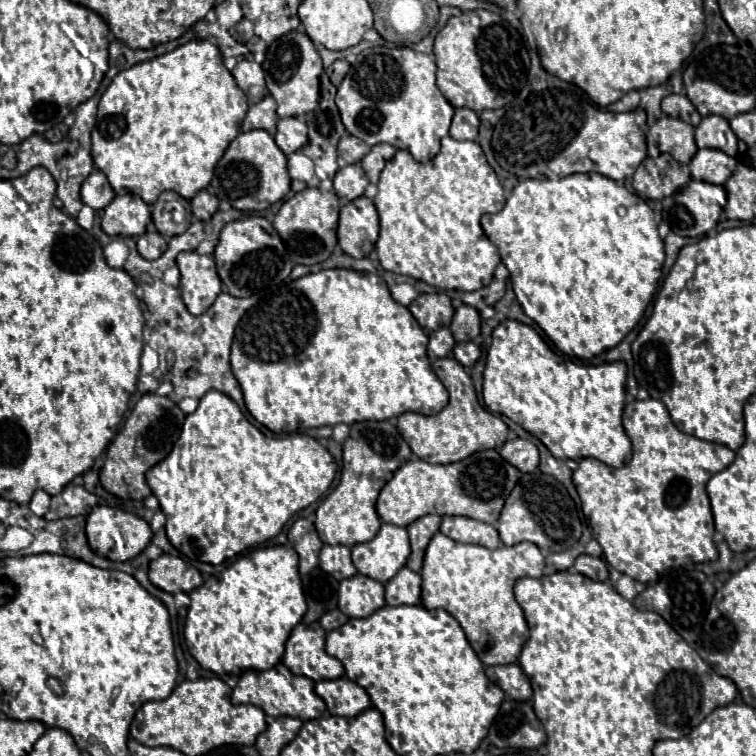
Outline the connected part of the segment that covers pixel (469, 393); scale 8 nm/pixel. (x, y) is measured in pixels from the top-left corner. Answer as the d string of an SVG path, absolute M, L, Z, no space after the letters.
M446 356L446 358L434 360L432 368L436 376L440 378L440 382L444 382L450 394L450 402L436 416L422 416L422 414L410 414L410 412L398 416L398 430L402 438L408 442L408 446L412 448L412 452L430 464L452 464L472 456L474 452L500 448L508 438L508 426L504 424L500 416L494 416L482 408L482 404L478 402L472 378L466 374L464 366L460 366L456 358Z

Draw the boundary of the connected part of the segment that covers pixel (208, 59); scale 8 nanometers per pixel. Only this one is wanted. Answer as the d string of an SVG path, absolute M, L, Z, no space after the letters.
M190 40L168 54L140 62L114 76L100 98L96 126L92 130L94 166L106 174L116 194L132 192L146 204L154 204L164 190L172 190L192 200L210 184L214 166L238 136L246 110L246 94L226 70L218 46L210 40Z

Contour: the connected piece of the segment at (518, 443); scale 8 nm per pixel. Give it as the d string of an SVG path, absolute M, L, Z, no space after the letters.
M508 440L500 450L500 456L510 462L512 466L516 466L520 472L532 472L536 470L540 456L538 456L538 448L530 442L530 440Z

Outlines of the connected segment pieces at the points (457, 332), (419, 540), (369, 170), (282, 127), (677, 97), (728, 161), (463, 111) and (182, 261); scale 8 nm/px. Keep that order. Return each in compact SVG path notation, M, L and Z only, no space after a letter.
M462 304L460 308L456 308L450 330L456 338L456 342L468 342L474 340L480 334L480 314L476 308Z
M428 514L428 516L418 518L416 522L412 522L412 524L406 528L408 534L410 534L410 544L412 544L412 554L410 554L408 562L406 562L406 566L408 566L410 570L420 572L426 546L428 546L428 542L432 540L432 536L438 532L440 522L442 522L440 516Z
M376 144L376 146L372 146L370 154L362 160L362 168L364 168L364 172L366 172L366 176L370 178L372 184L378 182L384 164L386 164L394 154L396 154L396 148L390 146L390 144Z
M280 118L274 138L284 154L292 154L308 142L308 128L300 118Z
M670 94L670 96L666 96L662 100L662 110L664 110L664 114L668 114L672 118L680 118L680 120L692 124L692 126L698 126L700 120L702 120L702 116L692 106L692 102L686 96L682 96L682 94Z
M698 150L690 162L692 178L712 184L724 184L736 168L736 160L722 150Z
M456 108L452 126L450 126L450 136L456 140L476 140L478 136L478 114L468 108Z
M182 252L176 258L180 268L182 300L190 314L204 314L216 296L222 292L222 282L216 272L212 256L200 256L198 252Z

